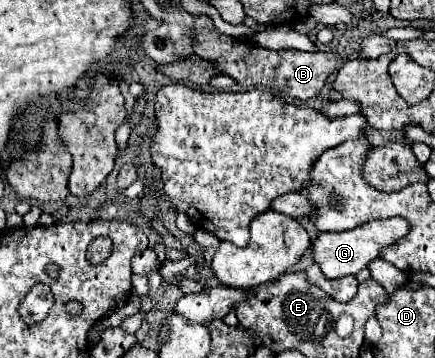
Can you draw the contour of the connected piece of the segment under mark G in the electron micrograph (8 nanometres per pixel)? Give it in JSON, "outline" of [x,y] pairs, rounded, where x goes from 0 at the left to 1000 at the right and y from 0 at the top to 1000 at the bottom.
{"outline":[[[922,606],[848,617],[839,628],[825,628],[821,640],[807,640],[807,645],[738,651],[720,673],[720,718],[724,718],[724,735],[738,746],[738,757],[747,763],[752,779],[821,768],[830,751],[839,751],[853,729],[862,729],[876,712],[880,690],[908,684],[936,651],[940,651],[940,617],[926,617]]]}

